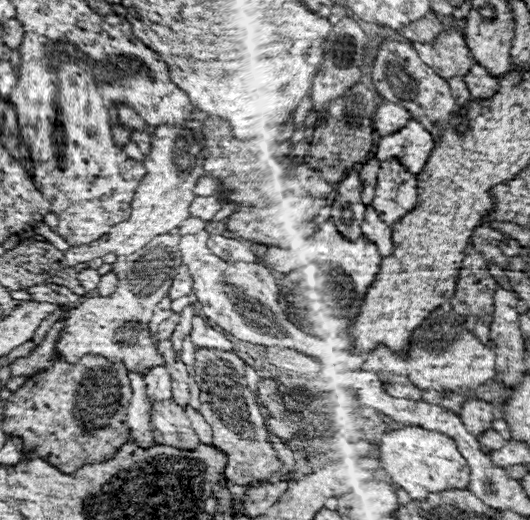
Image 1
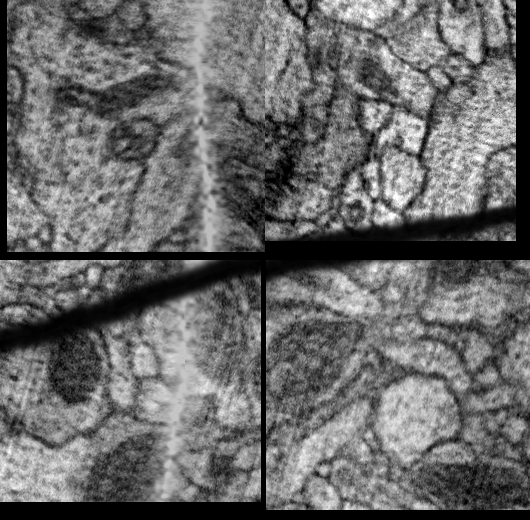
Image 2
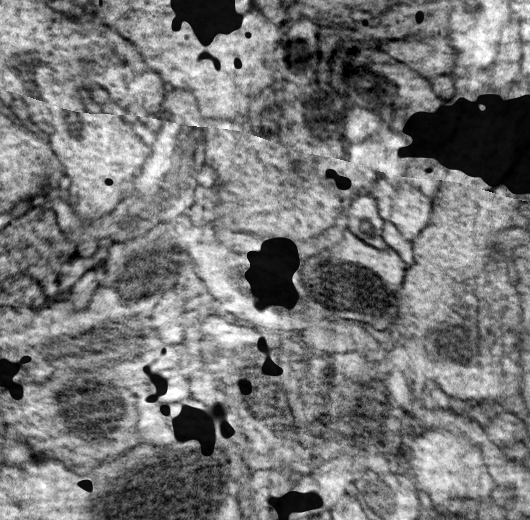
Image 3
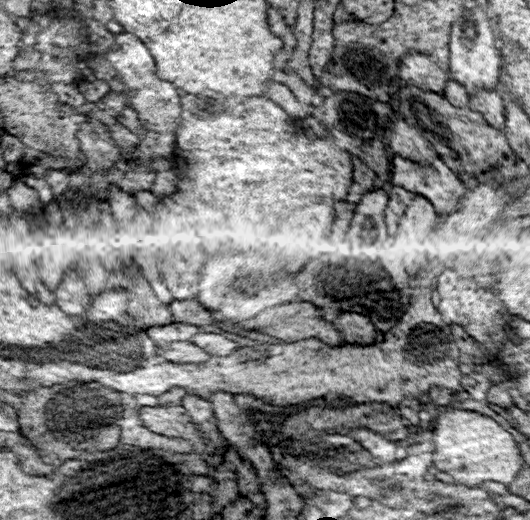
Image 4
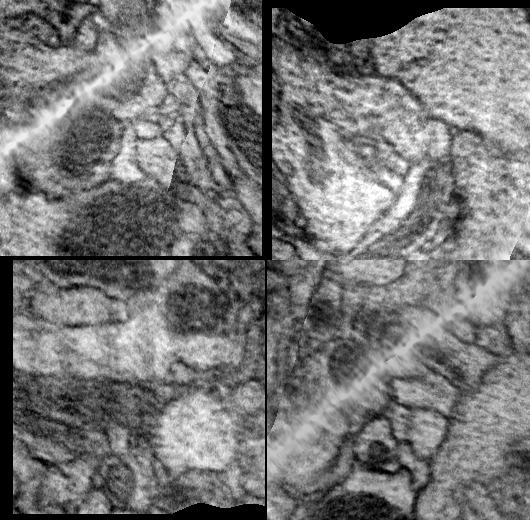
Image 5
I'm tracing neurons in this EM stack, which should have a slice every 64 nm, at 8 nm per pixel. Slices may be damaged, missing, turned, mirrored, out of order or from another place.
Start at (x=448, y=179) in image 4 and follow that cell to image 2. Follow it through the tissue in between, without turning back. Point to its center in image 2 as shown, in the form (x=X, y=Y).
(x=409, y=131)

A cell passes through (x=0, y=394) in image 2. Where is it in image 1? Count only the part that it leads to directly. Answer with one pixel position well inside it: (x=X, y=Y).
(x=77, y=413)

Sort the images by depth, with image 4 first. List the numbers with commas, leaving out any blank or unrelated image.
4, 5, 3, 1, 2

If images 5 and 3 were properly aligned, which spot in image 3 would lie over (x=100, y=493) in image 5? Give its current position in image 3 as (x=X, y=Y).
(x=355, y=505)

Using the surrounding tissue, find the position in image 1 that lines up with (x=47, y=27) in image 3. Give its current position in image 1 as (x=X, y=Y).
(x=76, y=19)

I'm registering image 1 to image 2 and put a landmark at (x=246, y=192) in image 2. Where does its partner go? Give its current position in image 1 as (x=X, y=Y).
(x=238, y=214)

